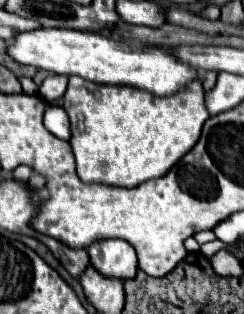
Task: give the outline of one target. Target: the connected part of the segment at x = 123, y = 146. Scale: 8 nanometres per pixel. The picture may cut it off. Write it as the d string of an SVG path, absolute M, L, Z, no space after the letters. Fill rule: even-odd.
M69 76L69 86L61 102L71 118L73 132L69 144L75 154L79 180L85 184L135 188L151 178L165 176L199 140L201 126L209 118L201 100L201 84L193 84L185 96L157 100L157 96L137 92L135 88L89 84L89 80ZM93 92L99 92L101 100L95 100ZM77 114L83 116L81 132L77 132Z

